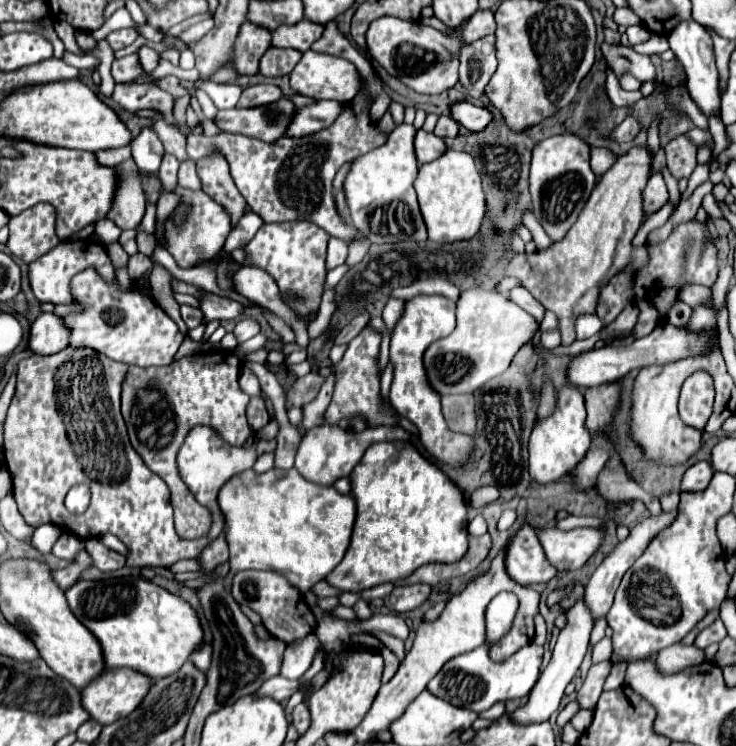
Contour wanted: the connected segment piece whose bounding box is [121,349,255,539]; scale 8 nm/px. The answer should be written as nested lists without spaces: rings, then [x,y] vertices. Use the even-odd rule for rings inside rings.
[[[215,349],[181,357],[165,367],[141,369],[133,365],[123,381],[121,413],[131,445],[145,465],[167,483],[171,491],[171,505],[175,509],[175,531],[181,539],[199,539],[211,529],[209,509],[195,501],[179,473],[175,473],[175,453],[191,425],[211,425],[229,445],[235,447],[241,447],[251,435],[255,435],[245,415],[249,395],[245,395],[237,385],[241,367],[243,363],[233,351]]]

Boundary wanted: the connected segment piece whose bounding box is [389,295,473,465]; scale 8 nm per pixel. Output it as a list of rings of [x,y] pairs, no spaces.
[[[417,295],[407,301],[405,313],[399,319],[393,335],[391,335],[391,355],[389,361],[393,365],[393,383],[391,383],[391,405],[401,417],[413,421],[419,429],[419,437],[423,439],[425,449],[437,459],[453,465],[467,465],[471,461],[473,441],[461,433],[453,433],[441,411],[441,397],[429,385],[427,371],[423,365],[425,349],[447,337],[455,329],[455,303],[441,295]]]

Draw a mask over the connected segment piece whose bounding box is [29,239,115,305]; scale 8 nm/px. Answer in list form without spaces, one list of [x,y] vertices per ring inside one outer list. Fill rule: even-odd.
[[[71,239],[71,241],[63,241],[61,245],[53,247],[49,253],[45,253],[43,257],[39,257],[37,261],[33,261],[29,265],[29,281],[31,281],[31,289],[33,295],[41,301],[41,303],[71,303],[73,295],[71,295],[71,279],[81,273],[83,269],[93,267],[105,281],[113,283],[115,281],[115,269],[111,269],[111,259],[107,255],[105,245],[95,243],[95,241],[83,241],[83,239]]]

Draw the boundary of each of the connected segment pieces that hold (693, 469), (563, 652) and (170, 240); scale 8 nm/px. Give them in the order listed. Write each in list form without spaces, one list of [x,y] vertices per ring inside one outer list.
[[[699,461],[687,469],[681,481],[681,491],[703,491],[713,477],[713,467],[709,461]]]
[[[577,601],[569,613],[567,613],[567,627],[561,629],[559,633],[559,639],[557,639],[557,645],[553,649],[553,655],[551,655],[551,661],[549,665],[541,671],[535,687],[531,689],[529,693],[529,699],[523,707],[515,709],[513,713],[507,713],[509,719],[513,721],[513,725],[535,725],[535,723],[541,723],[541,721],[549,721],[549,717],[555,713],[555,709],[559,707],[559,701],[563,697],[563,691],[565,687],[571,683],[573,675],[577,673],[581,661],[583,661],[583,655],[587,653],[587,647],[589,647],[589,633],[593,629],[593,621],[589,617],[589,611],[585,609],[585,605],[581,605],[581,601]]]
[[[177,187],[175,193],[181,195],[181,201],[191,203],[193,209],[191,209],[189,219],[185,221],[185,225],[181,229],[175,229],[169,221],[165,221],[165,229],[167,229],[165,237],[167,237],[167,249],[175,257],[177,265],[187,269],[187,267],[195,267],[201,259],[213,257],[213,253],[217,253],[223,247],[223,243],[231,231],[231,217],[225,211],[225,207],[221,207],[217,201],[213,201],[203,191],[189,191],[189,189]]]

